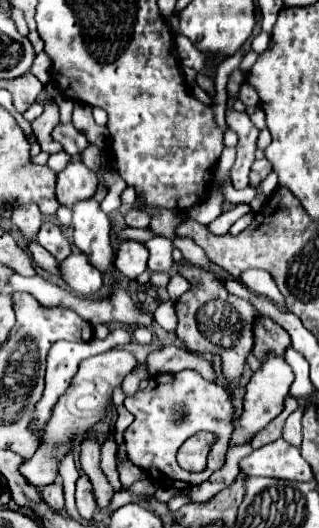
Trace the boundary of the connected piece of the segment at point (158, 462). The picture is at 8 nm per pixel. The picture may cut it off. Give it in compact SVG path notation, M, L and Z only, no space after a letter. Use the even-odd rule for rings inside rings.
M182 370L176 374L158 374L148 380L144 390L128 396L124 406L134 414L134 422L124 432L124 442L128 448L128 458L132 464L142 468L162 486L186 490L202 484L212 472L220 470L226 462L226 452L230 446L230 436L234 430L234 396L228 384L206 382L194 370ZM200 430L210 430L216 434L216 444L208 456L208 466L200 474L190 474L176 462L176 452L184 440Z

